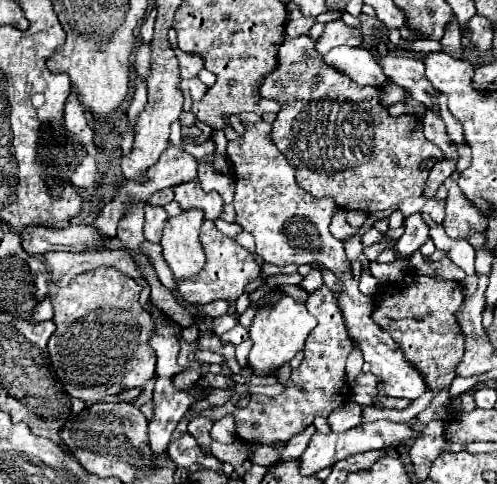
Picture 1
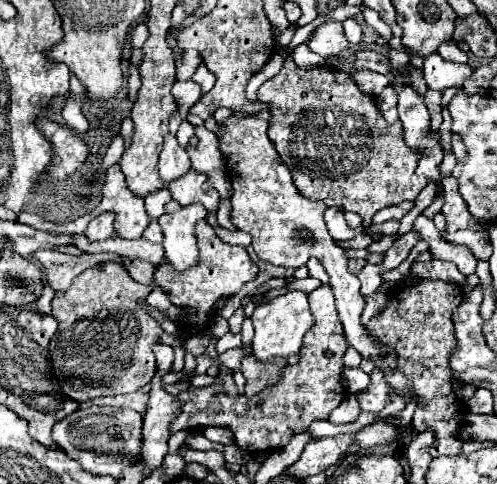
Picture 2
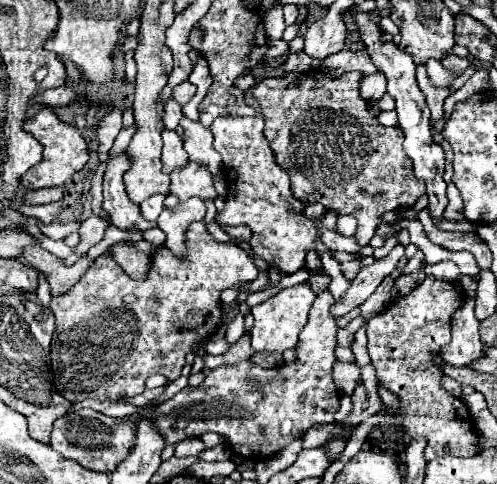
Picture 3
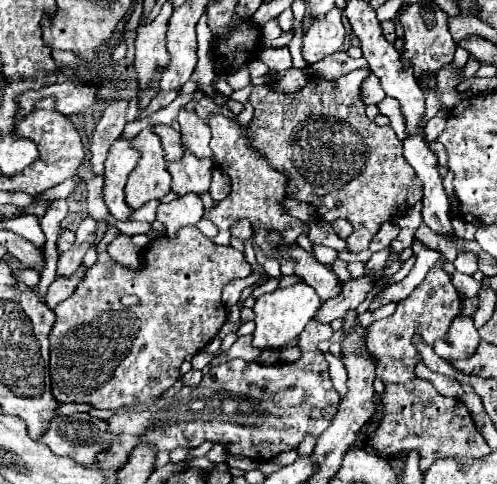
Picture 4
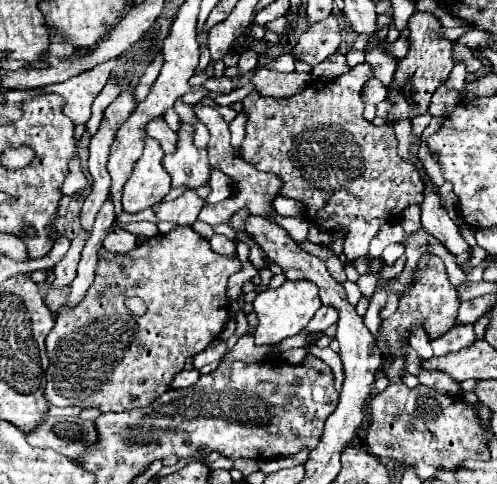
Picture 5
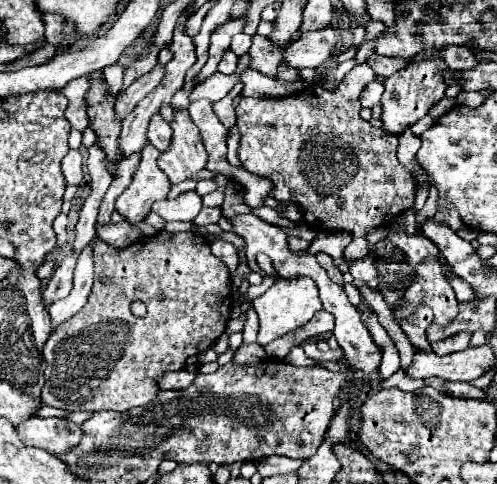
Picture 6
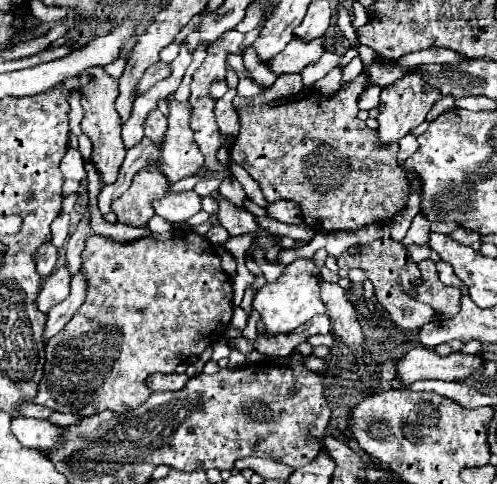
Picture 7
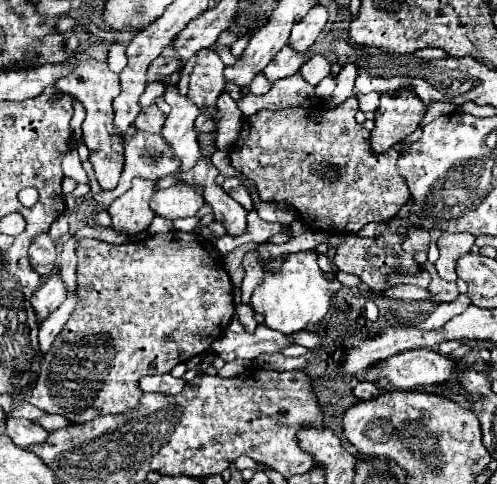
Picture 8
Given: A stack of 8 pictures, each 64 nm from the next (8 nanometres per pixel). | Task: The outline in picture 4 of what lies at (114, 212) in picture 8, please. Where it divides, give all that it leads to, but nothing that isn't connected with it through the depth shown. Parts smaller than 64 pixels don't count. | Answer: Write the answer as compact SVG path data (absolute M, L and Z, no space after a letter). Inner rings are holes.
M150 128L142 130L132 144L142 156L128 178L126 202L132 210L138 210L146 202L160 200L170 192L170 174L166 170L160 138Z

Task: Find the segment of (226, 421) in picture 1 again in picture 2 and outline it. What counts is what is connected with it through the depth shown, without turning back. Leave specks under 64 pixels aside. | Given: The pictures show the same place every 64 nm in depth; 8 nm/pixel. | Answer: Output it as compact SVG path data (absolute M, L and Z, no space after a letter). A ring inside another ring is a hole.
M207 427L204 429L203 434L208 440L223 445L232 444L234 442L233 434L228 428Z

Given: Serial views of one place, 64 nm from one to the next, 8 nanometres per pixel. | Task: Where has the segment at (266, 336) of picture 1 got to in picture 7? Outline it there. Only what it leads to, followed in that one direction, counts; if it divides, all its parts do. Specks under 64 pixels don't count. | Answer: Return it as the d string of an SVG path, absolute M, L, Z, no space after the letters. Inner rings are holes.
M296 258L292 264L288 264L284 268L282 276L276 282L266 284L256 292L252 306L254 306L254 310L260 312L268 334L296 330L298 326L308 322L308 318L314 318L314 316L326 312L326 306L320 298L320 270L316 268L316 264L312 260Z

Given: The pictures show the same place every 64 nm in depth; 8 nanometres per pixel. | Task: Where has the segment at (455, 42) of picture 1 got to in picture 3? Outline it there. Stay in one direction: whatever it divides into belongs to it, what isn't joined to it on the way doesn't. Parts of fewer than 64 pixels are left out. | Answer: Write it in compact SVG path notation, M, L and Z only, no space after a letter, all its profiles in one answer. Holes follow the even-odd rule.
M450 54L450 56L446 56L444 60L442 60L442 64L444 67L452 69L456 76L461 75L466 68L468 68L468 58L460 58L460 56L456 56L456 54Z

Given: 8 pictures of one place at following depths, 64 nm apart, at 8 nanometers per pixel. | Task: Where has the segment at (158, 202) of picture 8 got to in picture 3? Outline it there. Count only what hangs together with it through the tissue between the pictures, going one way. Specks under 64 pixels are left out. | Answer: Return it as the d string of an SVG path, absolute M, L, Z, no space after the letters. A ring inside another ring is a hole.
M188 198L186 202L178 202L174 208L164 208L156 222L166 232L166 248L176 252L176 256L182 256L186 252L184 232L188 224L194 220L204 220L204 214L206 206L200 198Z

